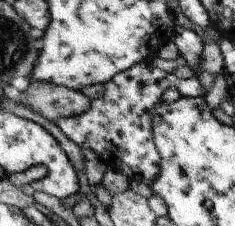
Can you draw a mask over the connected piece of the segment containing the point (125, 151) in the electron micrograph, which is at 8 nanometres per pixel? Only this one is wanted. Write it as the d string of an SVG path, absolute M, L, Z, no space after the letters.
M139 61L114 74L102 86L102 95L89 99L88 107L81 114L55 119L54 124L81 149L91 149L107 167L121 172L129 181L147 185L157 176L160 159L152 139L151 107L161 101L162 92L169 86L175 86L184 97L201 97L204 88L197 75L179 79L147 61Z

